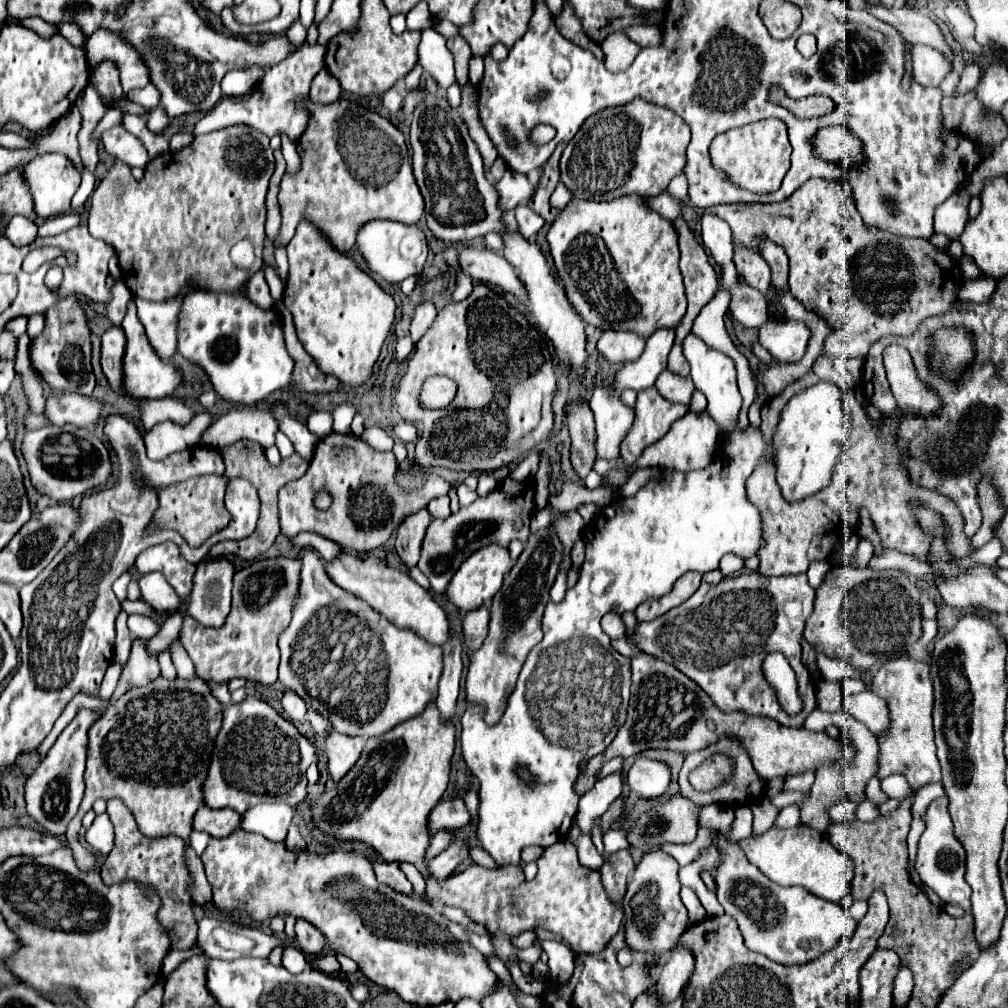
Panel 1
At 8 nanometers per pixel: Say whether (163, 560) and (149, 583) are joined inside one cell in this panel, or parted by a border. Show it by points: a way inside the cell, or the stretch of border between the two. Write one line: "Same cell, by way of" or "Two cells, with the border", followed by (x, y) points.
Two cells, with the border (143, 575), (153, 571), (161, 572), (170, 583), (170, 586), (186, 600)

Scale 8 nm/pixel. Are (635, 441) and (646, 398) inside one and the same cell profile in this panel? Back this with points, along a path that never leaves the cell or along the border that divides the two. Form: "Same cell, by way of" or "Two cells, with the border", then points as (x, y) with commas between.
Same cell, by way of (641, 420)

